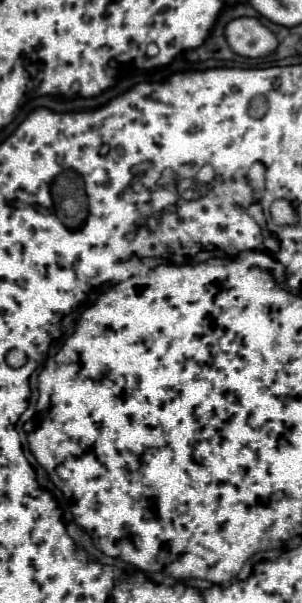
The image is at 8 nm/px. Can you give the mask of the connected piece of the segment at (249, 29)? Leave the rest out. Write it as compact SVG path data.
M248 16L230 20L224 28L224 36L236 54L248 58L266 56L278 46L276 36L258 18Z

